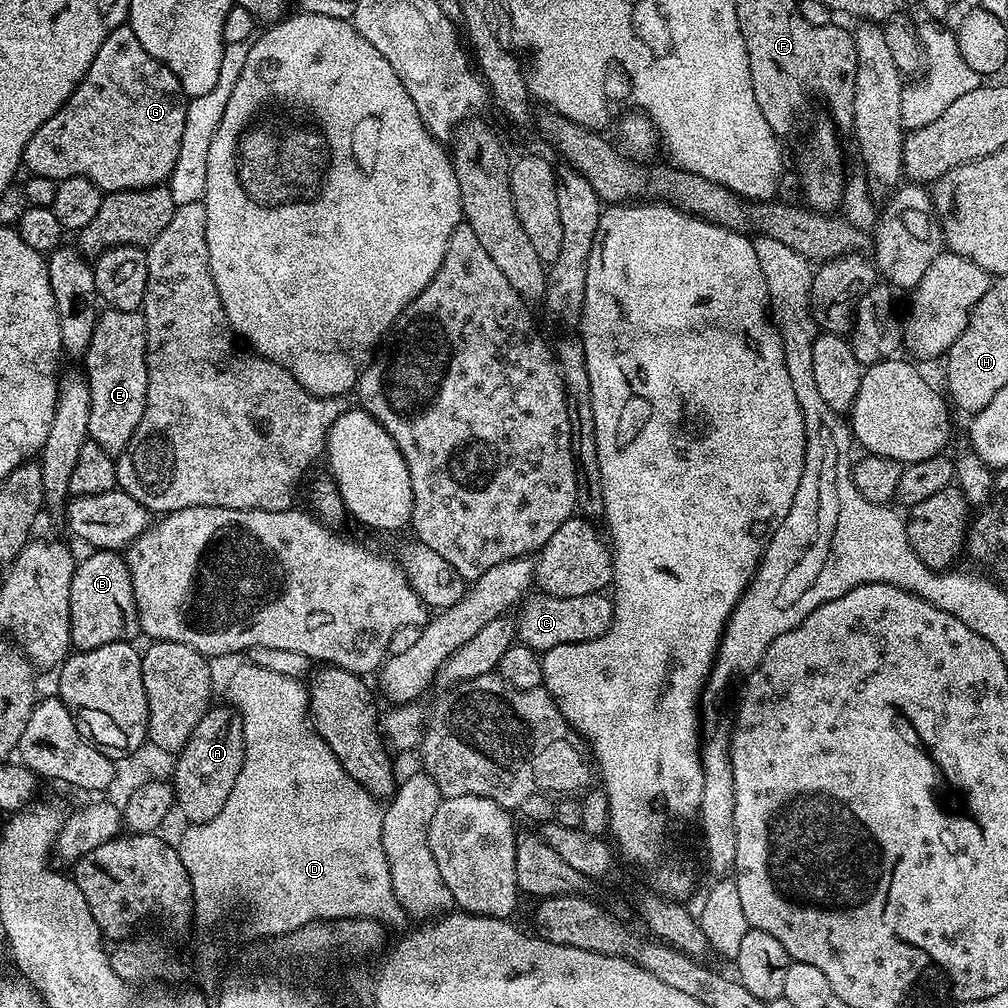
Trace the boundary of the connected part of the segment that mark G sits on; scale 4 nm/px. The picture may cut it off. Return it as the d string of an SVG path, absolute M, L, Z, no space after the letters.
M127 26L115 28L106 42L98 46L90 70L68 101L49 120L42 122L34 138L26 142L23 167L29 168L27 171L33 176L45 176L57 182L81 176L97 184L105 194L163 185L174 170L174 162L178 162L188 101L178 78L162 62L146 54L134 30Z

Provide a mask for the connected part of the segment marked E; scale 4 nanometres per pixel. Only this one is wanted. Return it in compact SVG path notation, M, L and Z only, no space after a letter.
M109 307L97 315L94 338L90 338L88 351L82 357L90 390L88 434L95 444L114 458L126 450L146 410L147 355L148 335L143 311L127 312Z

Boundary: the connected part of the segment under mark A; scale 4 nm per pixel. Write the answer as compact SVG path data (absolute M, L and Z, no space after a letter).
M209 707L208 713L194 726L194 734L186 742L184 749L175 757L175 772L170 777L174 789L174 804L188 824L205 824L222 811L230 790L242 770L244 761L244 731L242 718L235 708Z

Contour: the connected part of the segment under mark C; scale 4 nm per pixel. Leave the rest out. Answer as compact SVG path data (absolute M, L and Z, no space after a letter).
M599 592L586 594L582 598L558 598L536 594L533 600L525 599L519 605L519 612L520 616L515 617L519 643L543 654L554 646L581 644L601 636L612 621L612 601L607 595Z

